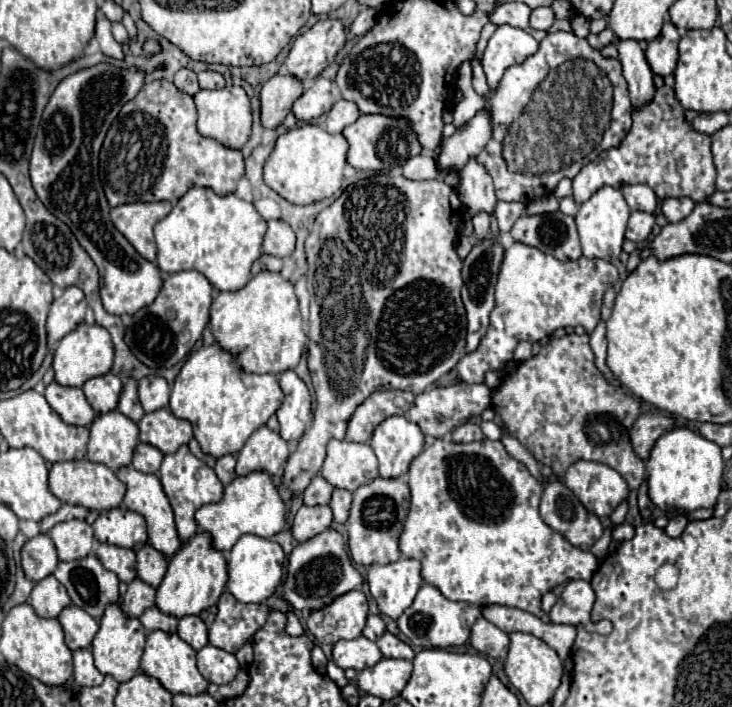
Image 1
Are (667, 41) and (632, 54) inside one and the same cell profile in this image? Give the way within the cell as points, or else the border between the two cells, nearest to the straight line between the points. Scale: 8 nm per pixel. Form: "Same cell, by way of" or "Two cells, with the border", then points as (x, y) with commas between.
Two cells, with the border (644, 46), (646, 60), (648, 61), (648, 64), (650, 65), (650, 68), (652, 69), (652, 72), (655, 75)

